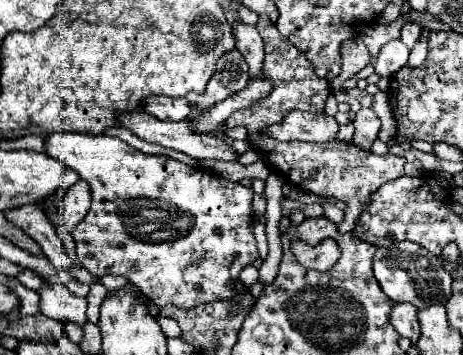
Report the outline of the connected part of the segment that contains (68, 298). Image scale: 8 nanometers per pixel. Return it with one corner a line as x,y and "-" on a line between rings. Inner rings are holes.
49,284
45,286
45,292
39,294
39,310
41,314
55,318
55,320
69,320
73,324
83,324
87,322
87,300
73,296
69,288
61,284

